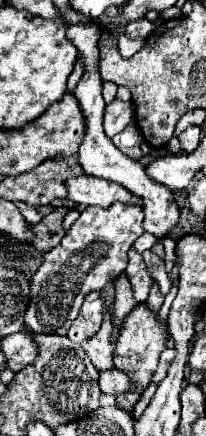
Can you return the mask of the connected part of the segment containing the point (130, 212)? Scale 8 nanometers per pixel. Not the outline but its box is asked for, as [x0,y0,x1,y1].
[24,202,144,336]

